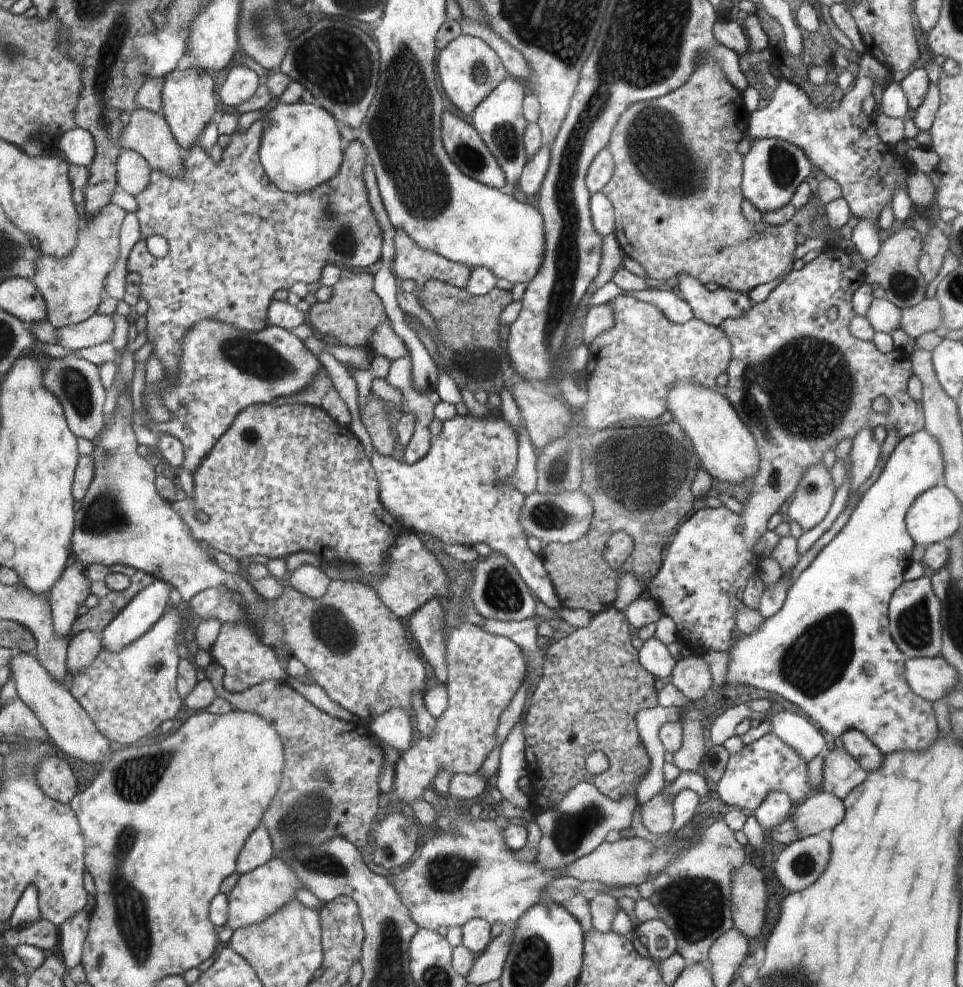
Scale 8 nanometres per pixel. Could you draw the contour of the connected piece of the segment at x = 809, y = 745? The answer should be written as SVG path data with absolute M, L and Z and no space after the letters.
M780 712L769 719L772 723L770 733L778 735L788 746L793 747L798 754L808 763L820 754L820 750L826 746L826 740L822 732L816 730L812 722L808 722L796 713Z

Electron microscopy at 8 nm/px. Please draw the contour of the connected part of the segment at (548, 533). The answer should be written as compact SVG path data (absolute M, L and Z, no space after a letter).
M563 490L559 493L539 493L534 491L526 495L526 504L520 511L520 524L526 536L538 538L542 544L551 542L575 543L589 529L593 519L593 502L583 490Z

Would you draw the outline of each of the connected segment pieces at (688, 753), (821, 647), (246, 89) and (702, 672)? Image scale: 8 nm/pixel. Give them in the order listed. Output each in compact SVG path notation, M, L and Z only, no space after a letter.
M697 709L689 711L682 718L683 741L681 747L673 754L674 764L678 770L697 773L704 756L704 739L701 721L704 716Z
M924 428L917 433L900 439L885 463L879 478L859 498L848 522L846 522L835 538L820 550L813 562L787 590L787 599L784 601L783 607L774 616L765 619L763 625L755 633L740 638L735 643L735 646L731 648L730 652L728 652L732 660L729 663L726 680L719 689L719 693L734 694L741 690L743 686L750 685L754 688L760 688L760 690L766 690L766 692L772 692L772 694L778 694L778 696L786 698L786 700L793 702L796 706L800 706L802 712L809 714L810 718L814 718L822 727L822 730L826 730L832 738L841 738L842 734L848 733L849 730L857 730L866 736L868 740L871 740L883 755L897 753L898 751L927 751L933 747L934 743L938 742L938 728L932 703L929 700L923 699L921 695L918 695L909 686L908 680L905 678L905 662L908 658L896 646L896 643L891 640L891 632L889 631L889 602L892 594L894 594L894 590L904 580L902 576L904 576L906 568L910 566L908 562L910 562L910 556L912 556L912 550L914 550L913 537L905 525L905 518L908 516L913 502L922 493L932 489L936 484L943 483L944 472L944 451L942 450L941 443L929 431Z
M234 65L220 88L219 100L228 106L239 107L242 102L249 101L258 88L258 76L242 66Z
M692 652L675 663L670 681L682 697L696 702L703 701L704 694L710 690L712 675L703 656Z

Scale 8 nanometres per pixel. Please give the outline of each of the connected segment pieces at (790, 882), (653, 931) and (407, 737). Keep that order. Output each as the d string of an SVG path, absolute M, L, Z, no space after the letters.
M819 835L802 837L790 843L775 861L778 880L790 893L808 889L825 872L832 857L832 846Z
M658 918L638 924L634 932L638 936L644 935L648 938L646 948L649 958L658 963L677 952L677 940L674 933L665 922Z
M393 708L376 717L367 727L378 742L404 754L411 746L411 716L414 710Z

